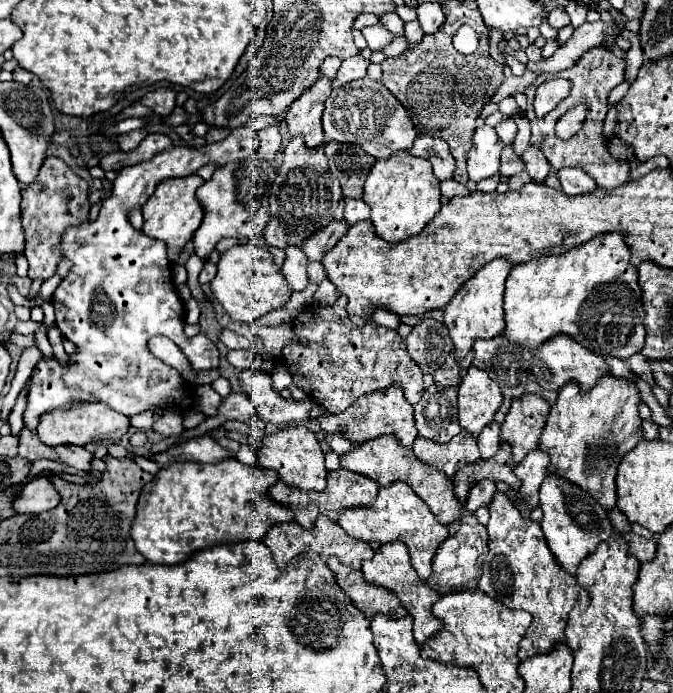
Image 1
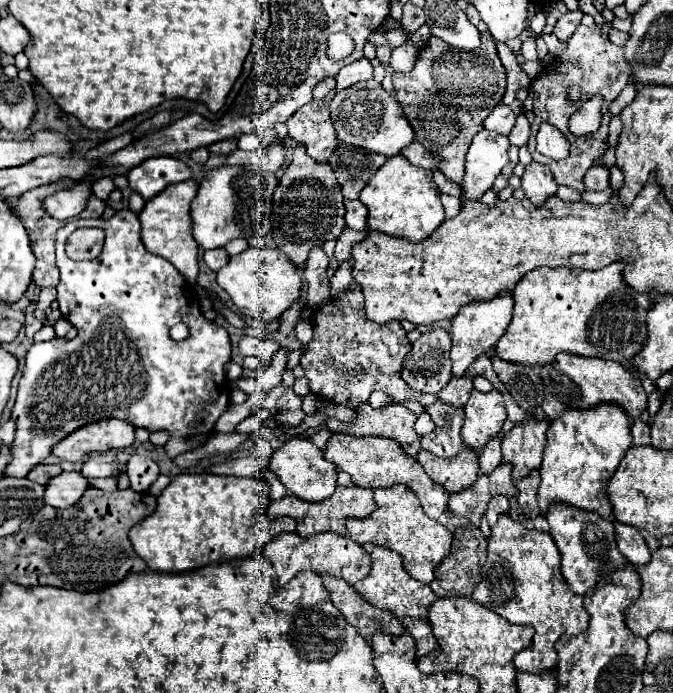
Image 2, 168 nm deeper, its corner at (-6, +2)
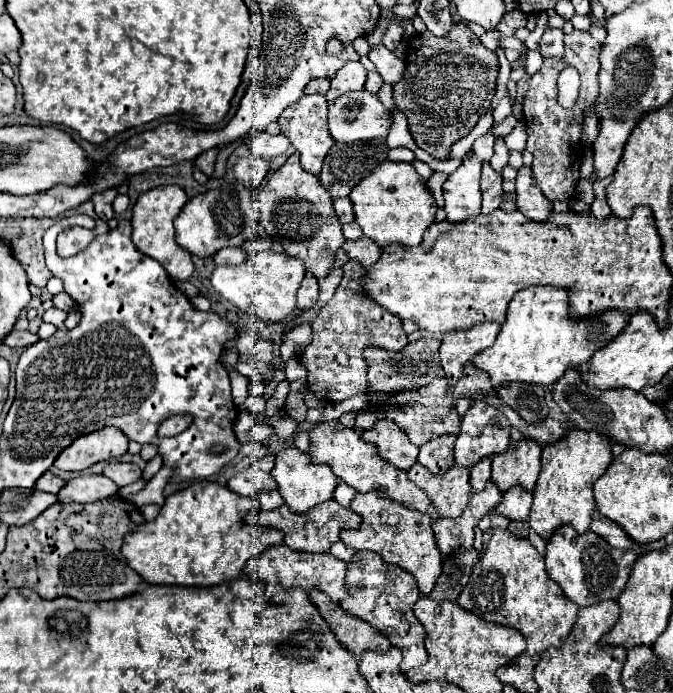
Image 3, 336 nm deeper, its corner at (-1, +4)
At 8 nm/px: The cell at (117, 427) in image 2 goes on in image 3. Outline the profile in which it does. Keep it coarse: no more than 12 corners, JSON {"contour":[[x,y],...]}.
{"contour":[[115,427],[75,439],[57,459],[61,471],[127,453],[129,439]]}

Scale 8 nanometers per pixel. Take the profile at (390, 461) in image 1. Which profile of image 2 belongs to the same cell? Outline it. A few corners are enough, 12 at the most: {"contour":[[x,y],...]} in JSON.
{"contour":[[334,433],[324,457],[360,487],[408,485],[432,519],[448,507],[400,443]]}

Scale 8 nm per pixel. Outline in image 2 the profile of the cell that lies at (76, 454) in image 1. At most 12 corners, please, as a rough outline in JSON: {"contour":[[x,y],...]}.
{"contour":[[110,451],[82,463],[84,477],[118,477],[124,467]]}

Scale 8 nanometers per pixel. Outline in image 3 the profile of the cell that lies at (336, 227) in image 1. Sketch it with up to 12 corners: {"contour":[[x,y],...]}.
{"contour":[[307,273],[297,293],[297,309],[309,311],[317,305],[319,285]]}

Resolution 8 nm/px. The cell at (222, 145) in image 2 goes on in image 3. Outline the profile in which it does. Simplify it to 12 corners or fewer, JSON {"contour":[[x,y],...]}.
{"contour":[[209,149],[195,159],[195,167],[213,175],[219,149]]}

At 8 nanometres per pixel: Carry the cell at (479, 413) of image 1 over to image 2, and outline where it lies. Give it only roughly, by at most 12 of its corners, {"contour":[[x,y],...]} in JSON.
{"contour":[[498,389],[472,395],[464,407],[462,441],[472,449],[502,431]]}

